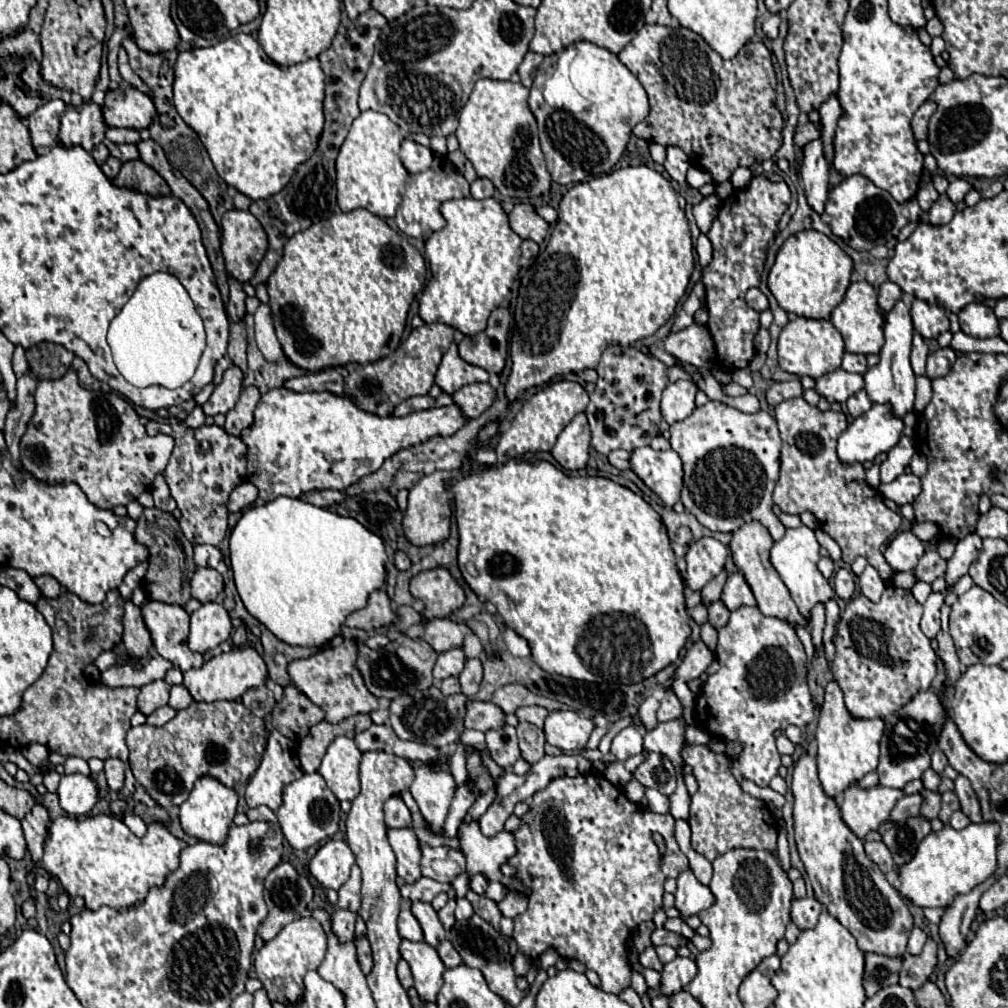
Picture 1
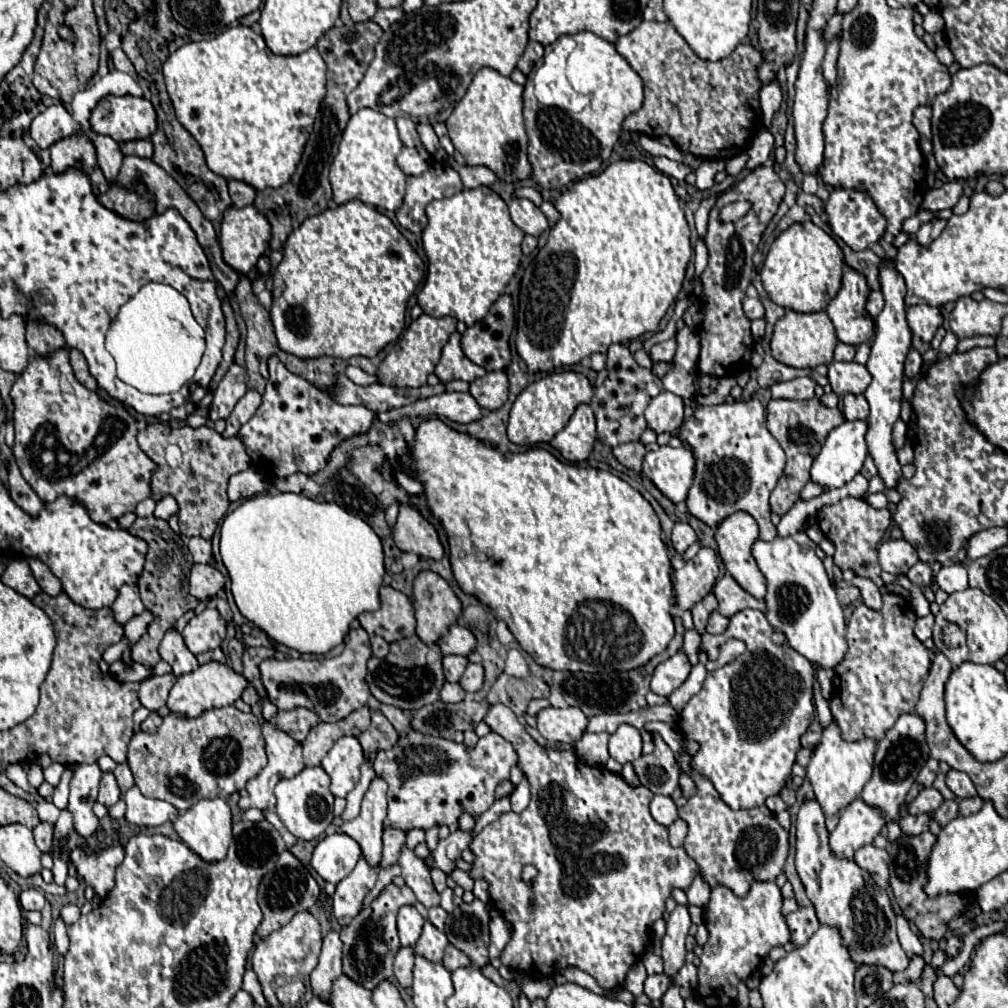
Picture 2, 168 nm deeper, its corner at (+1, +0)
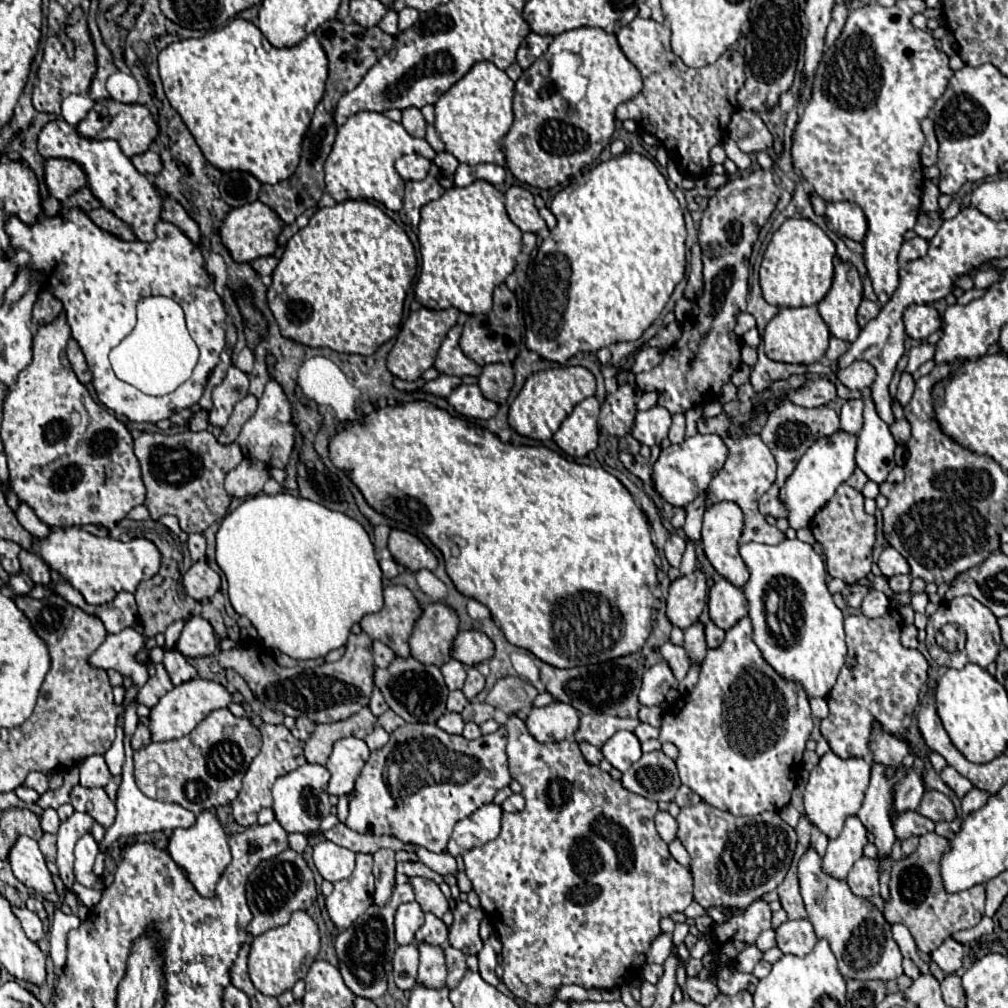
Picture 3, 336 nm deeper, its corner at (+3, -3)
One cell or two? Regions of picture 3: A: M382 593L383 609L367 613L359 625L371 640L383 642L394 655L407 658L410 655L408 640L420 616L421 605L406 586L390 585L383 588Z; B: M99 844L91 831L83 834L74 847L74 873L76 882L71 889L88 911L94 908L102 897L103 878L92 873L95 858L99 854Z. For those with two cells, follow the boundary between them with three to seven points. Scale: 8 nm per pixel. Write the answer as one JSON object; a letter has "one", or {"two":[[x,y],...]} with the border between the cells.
{"A":"one","B":{"two":[[76,881],[85,887],[94,887],[101,891]]}}

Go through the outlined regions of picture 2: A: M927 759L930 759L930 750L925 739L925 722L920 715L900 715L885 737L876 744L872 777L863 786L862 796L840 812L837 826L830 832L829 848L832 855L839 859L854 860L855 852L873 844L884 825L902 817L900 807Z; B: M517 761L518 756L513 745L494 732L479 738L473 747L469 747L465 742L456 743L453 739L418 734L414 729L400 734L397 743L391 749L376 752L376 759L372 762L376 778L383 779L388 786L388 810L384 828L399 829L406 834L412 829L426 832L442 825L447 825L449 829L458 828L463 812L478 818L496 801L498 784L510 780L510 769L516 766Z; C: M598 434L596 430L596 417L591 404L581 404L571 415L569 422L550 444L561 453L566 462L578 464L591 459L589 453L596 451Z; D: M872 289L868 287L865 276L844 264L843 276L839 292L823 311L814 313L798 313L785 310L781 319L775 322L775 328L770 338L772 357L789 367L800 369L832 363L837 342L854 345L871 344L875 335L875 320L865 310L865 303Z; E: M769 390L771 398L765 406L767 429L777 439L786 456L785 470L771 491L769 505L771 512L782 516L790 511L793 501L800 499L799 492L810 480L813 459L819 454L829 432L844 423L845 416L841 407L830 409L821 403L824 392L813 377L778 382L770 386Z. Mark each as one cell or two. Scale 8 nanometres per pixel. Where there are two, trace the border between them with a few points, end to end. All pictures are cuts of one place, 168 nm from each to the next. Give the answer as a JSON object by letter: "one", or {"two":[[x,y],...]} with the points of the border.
{"A":{"two":[[861,796],[868,804],[875,806],[881,812],[886,823]]},"B":"one","C":"one","D":{"two":[[824,309],[834,326],[834,333],[839,341]]},"E":{"two":[[818,386],[815,389],[814,395],[808,399],[771,398]]}}

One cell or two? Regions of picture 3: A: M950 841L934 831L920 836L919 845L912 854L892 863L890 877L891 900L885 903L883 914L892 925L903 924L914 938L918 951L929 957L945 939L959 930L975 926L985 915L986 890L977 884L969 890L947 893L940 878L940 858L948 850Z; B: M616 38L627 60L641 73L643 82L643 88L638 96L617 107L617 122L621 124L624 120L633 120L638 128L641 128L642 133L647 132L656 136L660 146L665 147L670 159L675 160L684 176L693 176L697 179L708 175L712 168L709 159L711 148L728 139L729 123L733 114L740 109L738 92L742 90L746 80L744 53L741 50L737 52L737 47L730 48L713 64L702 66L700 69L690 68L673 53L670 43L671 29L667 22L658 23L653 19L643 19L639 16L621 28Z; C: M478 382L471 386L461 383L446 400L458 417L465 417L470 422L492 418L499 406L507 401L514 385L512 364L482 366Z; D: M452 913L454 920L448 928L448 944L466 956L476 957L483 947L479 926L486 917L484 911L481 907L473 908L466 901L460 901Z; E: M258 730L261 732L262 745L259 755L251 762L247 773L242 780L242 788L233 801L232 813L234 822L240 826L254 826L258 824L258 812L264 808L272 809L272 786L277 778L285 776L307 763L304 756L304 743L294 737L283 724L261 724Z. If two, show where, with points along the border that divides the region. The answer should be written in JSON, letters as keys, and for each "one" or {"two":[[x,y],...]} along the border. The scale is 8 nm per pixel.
{"A":"one","B":"one","C":{"two":[[478,385],[480,392],[498,406]]},"D":"one","E":"one"}

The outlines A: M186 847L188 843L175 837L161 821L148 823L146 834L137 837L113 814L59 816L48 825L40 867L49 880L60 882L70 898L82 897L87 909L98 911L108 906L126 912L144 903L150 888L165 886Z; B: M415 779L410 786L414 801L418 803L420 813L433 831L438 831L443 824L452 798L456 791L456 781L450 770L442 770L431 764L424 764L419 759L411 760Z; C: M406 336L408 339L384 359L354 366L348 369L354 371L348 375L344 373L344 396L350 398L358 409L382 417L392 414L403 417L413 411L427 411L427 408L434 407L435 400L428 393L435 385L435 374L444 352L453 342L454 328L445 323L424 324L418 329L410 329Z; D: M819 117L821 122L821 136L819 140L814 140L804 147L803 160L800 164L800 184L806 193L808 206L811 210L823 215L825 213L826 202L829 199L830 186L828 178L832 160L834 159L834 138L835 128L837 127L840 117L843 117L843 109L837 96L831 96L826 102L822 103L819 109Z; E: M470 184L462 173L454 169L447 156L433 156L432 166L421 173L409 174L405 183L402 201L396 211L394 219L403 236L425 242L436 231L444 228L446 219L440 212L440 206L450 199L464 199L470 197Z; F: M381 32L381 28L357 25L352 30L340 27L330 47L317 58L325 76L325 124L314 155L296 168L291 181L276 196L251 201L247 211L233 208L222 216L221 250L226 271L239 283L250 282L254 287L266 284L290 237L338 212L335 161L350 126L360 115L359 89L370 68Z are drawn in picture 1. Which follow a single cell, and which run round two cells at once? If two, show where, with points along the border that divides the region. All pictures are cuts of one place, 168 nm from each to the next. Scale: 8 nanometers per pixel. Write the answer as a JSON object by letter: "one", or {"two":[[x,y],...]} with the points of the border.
{"A":"one","B":"one","C":{"two":[[427,395],[414,395],[403,400],[393,410],[393,413]]},"D":{"two":[[820,138],[822,154],[830,164]]},"E":"one","F":{"two":[[249,210],[261,225],[267,240],[265,253],[249,281]]}}

